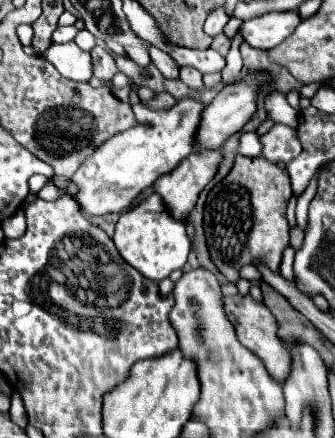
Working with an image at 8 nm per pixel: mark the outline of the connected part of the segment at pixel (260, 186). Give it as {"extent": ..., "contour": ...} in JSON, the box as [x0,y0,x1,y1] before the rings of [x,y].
{"extent":[204,155,292,283],"contour":[[[238,155],[232,171],[208,193],[204,209],[204,231],[214,265],[234,283],[238,269],[250,265],[256,257],[264,257],[272,269],[278,269],[282,251],[290,239],[286,221],[286,205],[292,197],[290,175],[284,167],[270,163],[266,157]]]}

